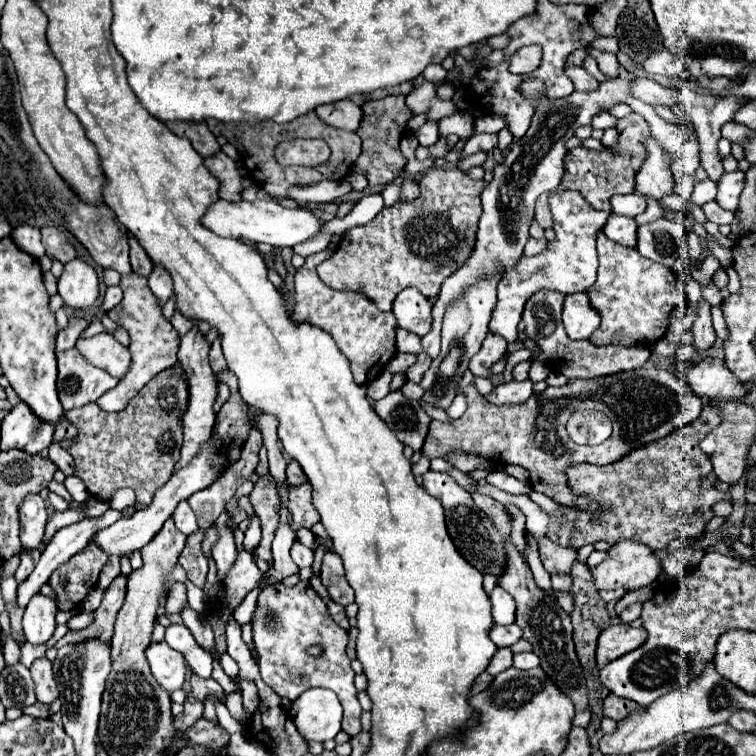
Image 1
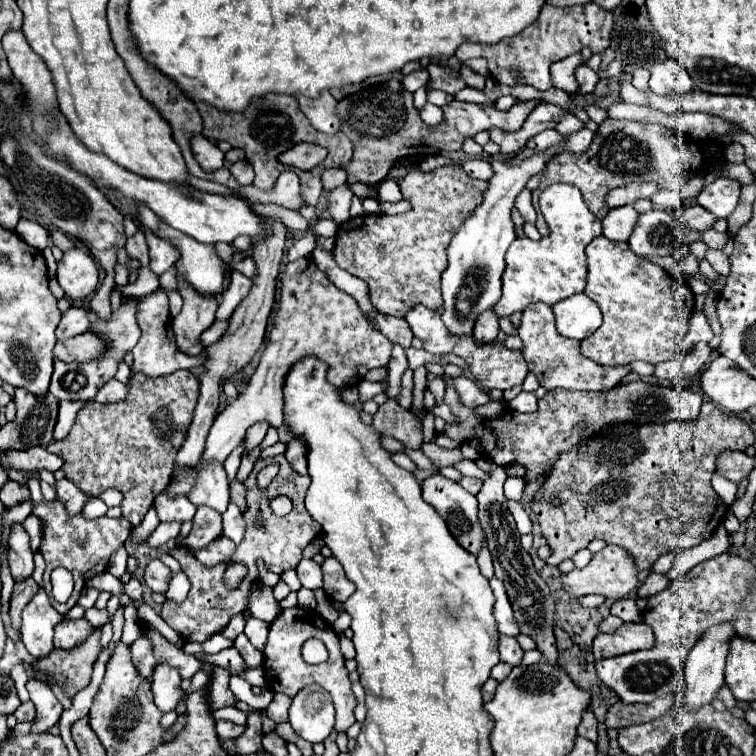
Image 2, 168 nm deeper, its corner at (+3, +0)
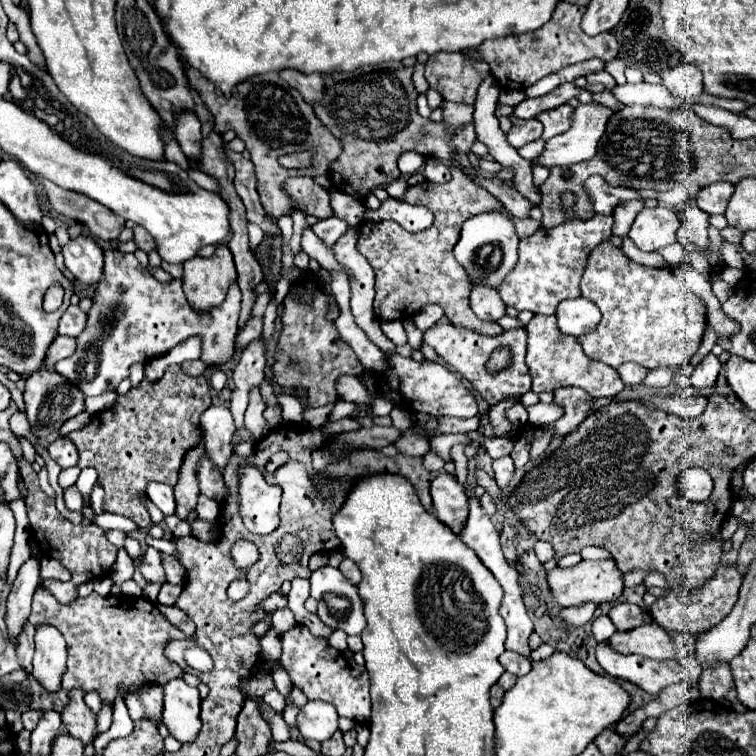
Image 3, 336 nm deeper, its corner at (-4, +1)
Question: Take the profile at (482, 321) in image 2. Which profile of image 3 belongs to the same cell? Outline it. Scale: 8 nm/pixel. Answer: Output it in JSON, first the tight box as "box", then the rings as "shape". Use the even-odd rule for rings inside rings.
{"box":[470,286,506,322],"shape":[[[472,286],[470,306],[480,320],[496,322],[506,316],[506,304],[500,300],[498,292],[488,286]]]}

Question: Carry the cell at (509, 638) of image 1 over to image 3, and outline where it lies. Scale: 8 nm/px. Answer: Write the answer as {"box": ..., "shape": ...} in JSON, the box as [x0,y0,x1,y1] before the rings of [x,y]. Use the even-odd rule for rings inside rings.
{"box":[500,650,532,676],"shape":[[[506,650],[504,654],[500,654],[500,664],[508,670],[508,672],[512,672],[512,674],[516,674],[516,676],[524,676],[524,674],[528,674],[528,670],[532,668],[530,664],[530,658],[528,656],[520,656],[518,652],[512,652],[512,650]]]}

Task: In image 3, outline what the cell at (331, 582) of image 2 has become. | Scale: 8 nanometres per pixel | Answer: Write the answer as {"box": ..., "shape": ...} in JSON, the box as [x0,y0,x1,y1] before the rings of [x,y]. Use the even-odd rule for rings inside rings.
{"box":[338,558,360,584],"shape":[[[344,558],[342,560],[342,564],[338,566],[340,568],[340,572],[352,582],[352,584],[360,584],[360,570],[358,570],[358,566],[352,562],[352,560],[348,560],[348,558]]]}

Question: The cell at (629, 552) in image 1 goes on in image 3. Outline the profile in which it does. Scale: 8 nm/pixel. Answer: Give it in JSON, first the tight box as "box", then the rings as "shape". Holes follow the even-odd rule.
{"box":[548,558,624,608],"shape":[[[612,558],[588,560],[588,562],[580,562],[576,566],[572,566],[572,568],[554,568],[548,572],[548,584],[550,584],[554,598],[564,608],[566,606],[578,606],[578,604],[584,604],[588,600],[592,600],[596,604],[616,602],[624,592],[622,572],[616,568],[616,562]]]}

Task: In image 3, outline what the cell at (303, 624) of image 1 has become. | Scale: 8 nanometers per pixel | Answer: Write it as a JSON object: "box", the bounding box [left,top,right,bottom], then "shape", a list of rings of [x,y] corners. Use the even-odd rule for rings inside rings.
{"box":[282,624,370,724],"shape":[[[296,624],[292,630],[284,632],[282,636],[282,658],[292,684],[300,688],[308,700],[324,700],[336,706],[340,716],[346,716],[354,720],[356,724],[368,724],[370,722],[370,682],[368,676],[354,678],[350,674],[350,664],[344,658],[344,654],[336,648],[328,646],[326,638],[314,636],[308,626]]]}

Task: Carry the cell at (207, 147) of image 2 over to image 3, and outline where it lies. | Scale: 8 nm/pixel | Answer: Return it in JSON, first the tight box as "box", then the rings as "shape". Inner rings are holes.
{"box":[176,112,202,158],"shape":[[[184,112],[178,116],[176,124],[176,140],[182,152],[190,158],[200,158],[200,144],[202,144],[202,124],[194,112]]]}

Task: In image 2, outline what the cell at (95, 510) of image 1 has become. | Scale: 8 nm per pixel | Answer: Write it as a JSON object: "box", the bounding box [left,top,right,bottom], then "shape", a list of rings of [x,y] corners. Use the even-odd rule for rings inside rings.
{"box":[31,501,131,615],"shape":[[[41,501],[41,503],[35,503],[31,515],[35,515],[41,521],[41,525],[43,525],[41,527],[43,539],[41,539],[41,547],[39,547],[39,553],[43,555],[43,559],[47,563],[45,573],[43,573],[43,589],[49,595],[49,601],[55,607],[55,611],[65,615],[77,603],[79,593],[81,593],[85,581],[95,577],[95,575],[99,575],[99,573],[103,573],[103,571],[107,571],[111,553],[125,543],[125,539],[129,537],[131,525],[129,525],[129,521],[125,521],[125,517],[117,517],[117,519],[99,517],[99,519],[93,519],[93,521],[87,521],[81,515],[69,517],[67,511],[65,511],[65,505],[61,501],[53,501],[53,503]],[[57,567],[69,569],[73,573],[73,579],[75,579],[75,589],[73,589],[73,593],[71,593],[67,603],[57,603],[53,599],[53,595],[51,595],[49,575]]]}

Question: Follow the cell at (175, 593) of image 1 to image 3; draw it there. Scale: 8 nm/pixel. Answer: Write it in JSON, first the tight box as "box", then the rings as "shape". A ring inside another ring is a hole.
{"box":[140,548,166,584],"shape":[[[148,548],[142,556],[140,562],[140,572],[148,582],[156,582],[156,584],[164,584],[166,582],[166,574],[162,568],[162,558],[160,552],[156,548]]]}

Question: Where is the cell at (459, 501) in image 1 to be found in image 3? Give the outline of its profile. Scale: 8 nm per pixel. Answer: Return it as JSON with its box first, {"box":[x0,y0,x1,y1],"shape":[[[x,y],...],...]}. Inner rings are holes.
{"box":[430,472,468,534],"shape":[[[442,472],[432,478],[430,494],[434,516],[454,534],[460,534],[464,530],[464,520],[468,518],[468,496],[464,494],[462,484],[454,476]]]}

